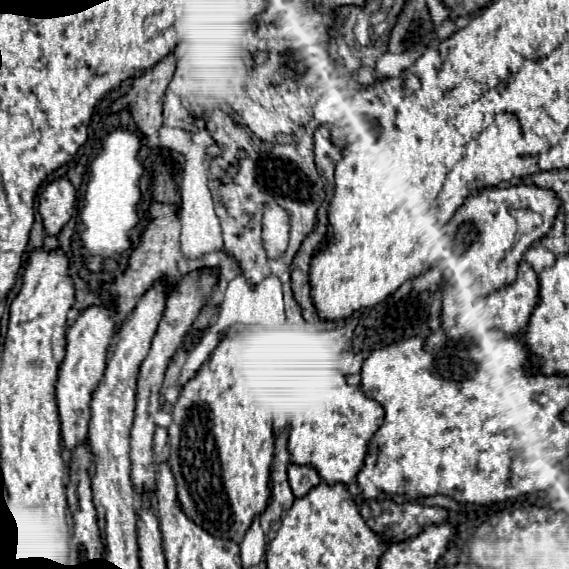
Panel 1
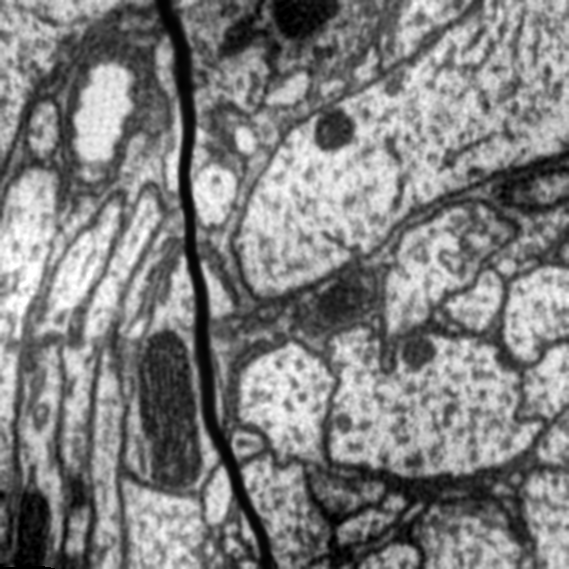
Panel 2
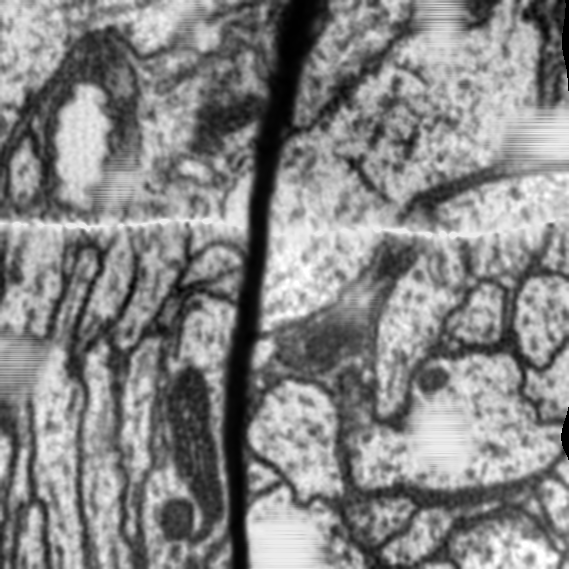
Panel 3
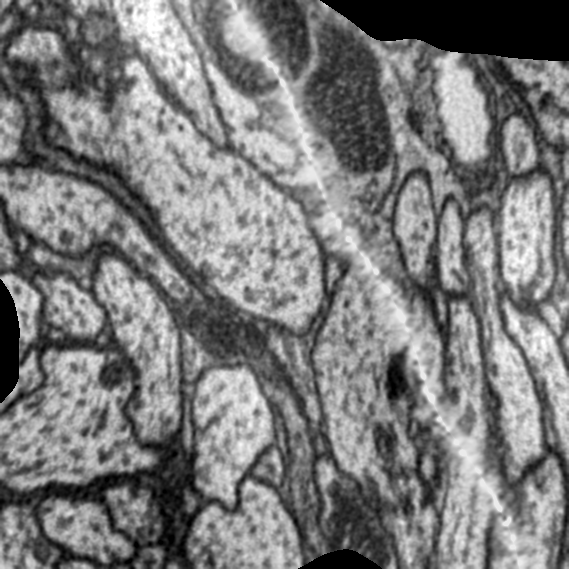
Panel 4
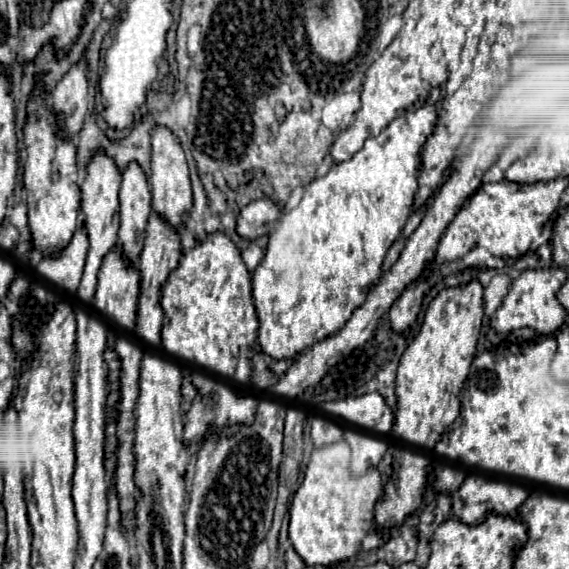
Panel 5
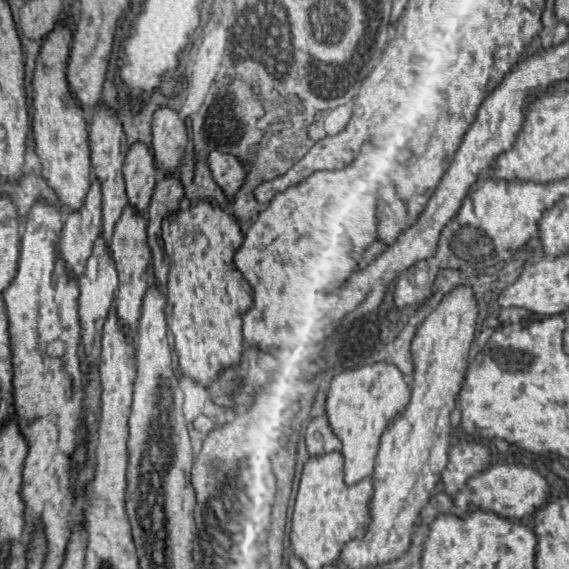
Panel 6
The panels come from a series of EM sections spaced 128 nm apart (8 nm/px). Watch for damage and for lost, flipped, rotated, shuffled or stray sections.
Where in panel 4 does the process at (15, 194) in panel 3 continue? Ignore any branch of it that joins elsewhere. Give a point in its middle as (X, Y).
(518, 146)

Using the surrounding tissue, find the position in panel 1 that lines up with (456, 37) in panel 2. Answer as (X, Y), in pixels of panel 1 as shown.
(470, 36)

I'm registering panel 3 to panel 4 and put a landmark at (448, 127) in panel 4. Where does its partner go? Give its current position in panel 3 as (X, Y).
(105, 123)

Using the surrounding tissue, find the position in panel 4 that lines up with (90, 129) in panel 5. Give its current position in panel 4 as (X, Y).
(493, 146)

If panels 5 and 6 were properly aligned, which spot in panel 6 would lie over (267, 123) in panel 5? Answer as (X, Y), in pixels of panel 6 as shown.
(271, 123)

